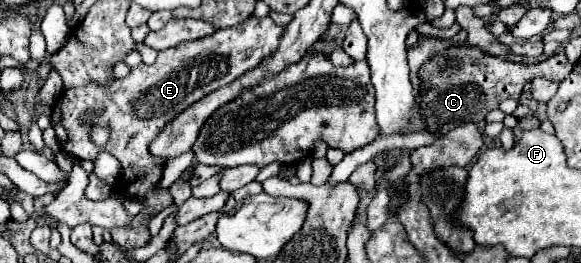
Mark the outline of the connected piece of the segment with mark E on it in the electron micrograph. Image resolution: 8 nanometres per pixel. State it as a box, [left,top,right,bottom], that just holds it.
[51,16,285,210]

